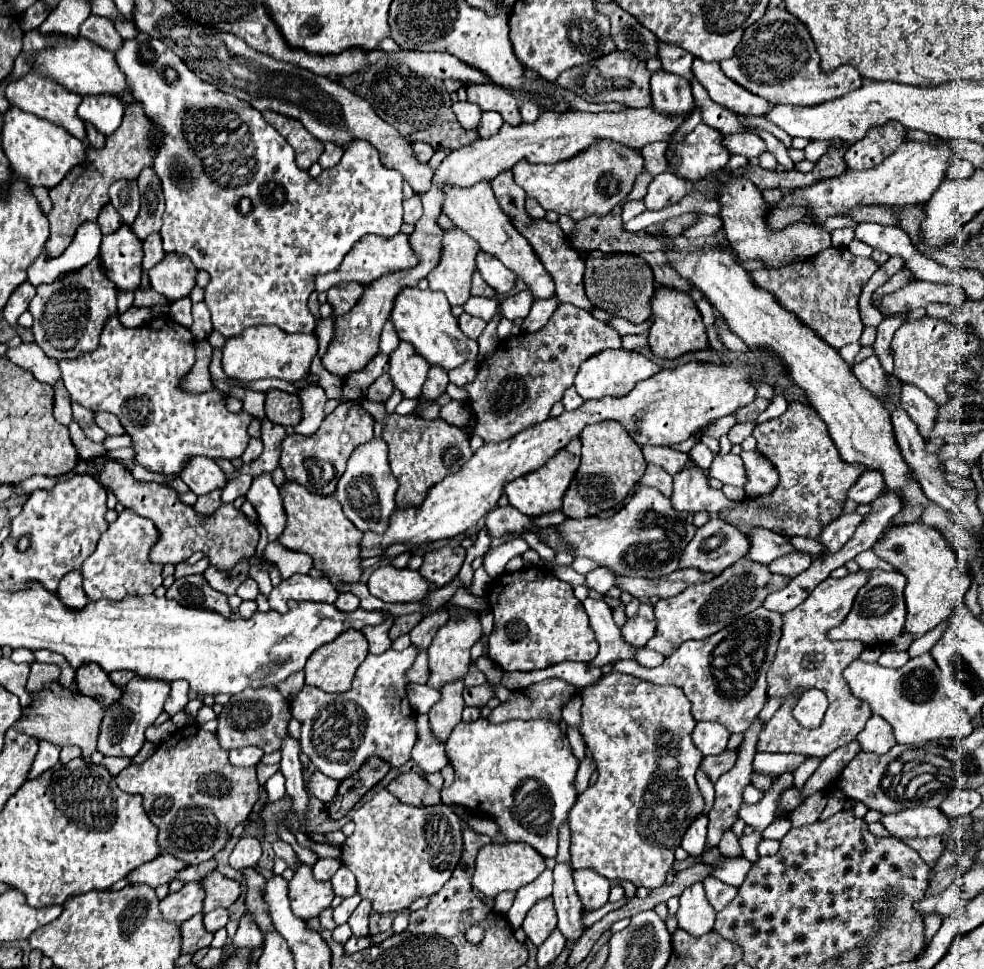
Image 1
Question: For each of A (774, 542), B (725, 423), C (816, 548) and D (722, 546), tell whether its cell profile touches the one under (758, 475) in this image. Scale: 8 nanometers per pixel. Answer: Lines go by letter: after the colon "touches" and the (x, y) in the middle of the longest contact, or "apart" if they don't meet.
A: apart
B: apart
C: apart
D: apart

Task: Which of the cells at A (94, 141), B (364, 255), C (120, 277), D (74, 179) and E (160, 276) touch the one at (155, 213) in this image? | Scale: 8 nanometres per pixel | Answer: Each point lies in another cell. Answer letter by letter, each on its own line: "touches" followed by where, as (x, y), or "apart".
A: apart
B: apart
C: touches (135, 234)
D: touches (142, 170)
E: apart

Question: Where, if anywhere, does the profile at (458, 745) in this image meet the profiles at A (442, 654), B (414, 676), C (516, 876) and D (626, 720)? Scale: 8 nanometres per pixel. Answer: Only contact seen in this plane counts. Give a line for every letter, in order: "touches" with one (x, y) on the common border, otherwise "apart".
A: apart
B: apart
C: touches (526, 843)
D: touches (571, 807)

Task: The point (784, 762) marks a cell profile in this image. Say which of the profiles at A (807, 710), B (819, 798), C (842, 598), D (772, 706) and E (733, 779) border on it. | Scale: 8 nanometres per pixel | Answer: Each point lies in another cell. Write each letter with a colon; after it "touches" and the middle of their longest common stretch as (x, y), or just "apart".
A: apart
B: apart
C: touches (783, 753)
D: apart
E: touches (753, 760)

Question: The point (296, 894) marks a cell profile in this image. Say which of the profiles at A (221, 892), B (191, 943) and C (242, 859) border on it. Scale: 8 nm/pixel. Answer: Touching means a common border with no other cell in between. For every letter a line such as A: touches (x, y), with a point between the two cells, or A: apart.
A: apart
B: apart
C: apart

